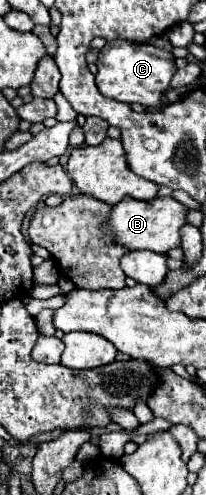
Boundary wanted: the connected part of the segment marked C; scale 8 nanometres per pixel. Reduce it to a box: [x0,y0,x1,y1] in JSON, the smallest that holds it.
[95,41,177,107]

